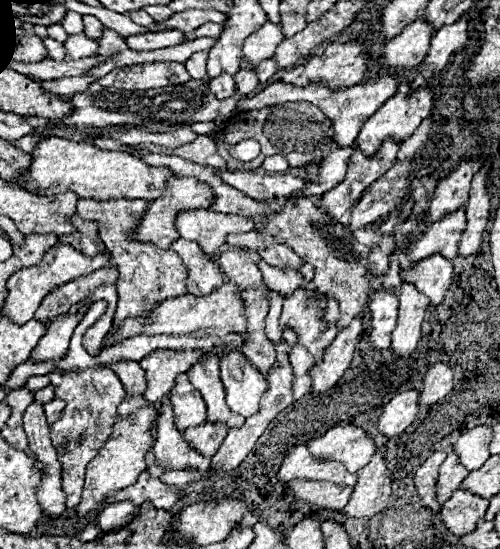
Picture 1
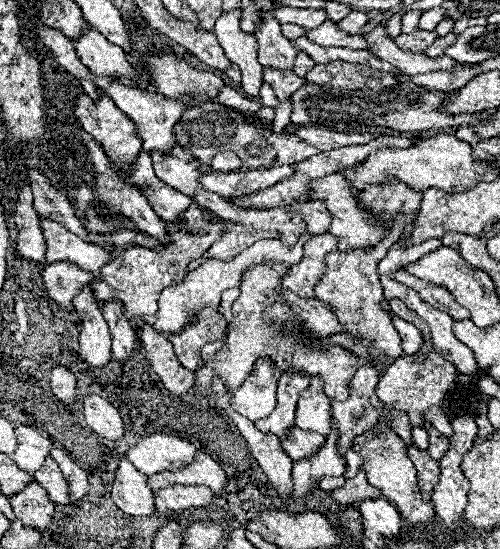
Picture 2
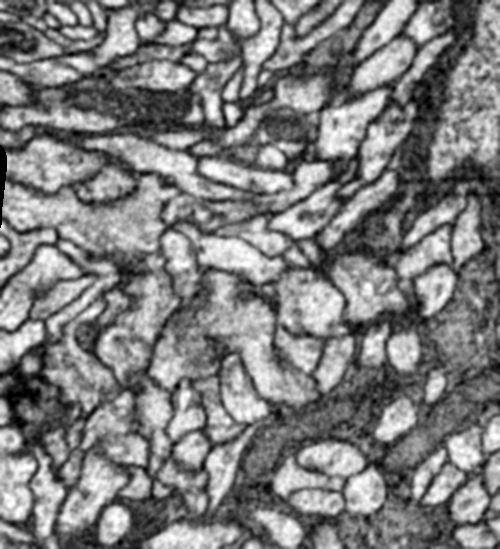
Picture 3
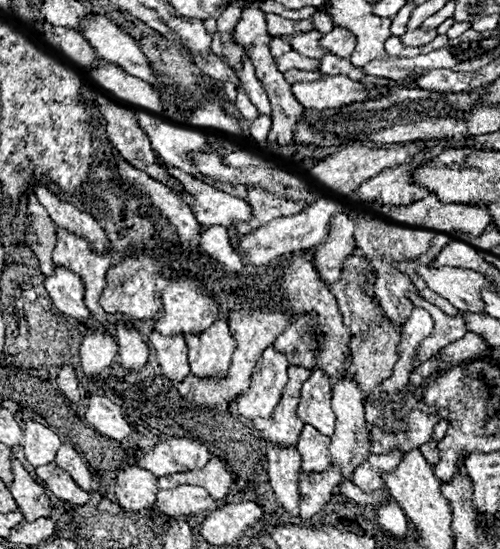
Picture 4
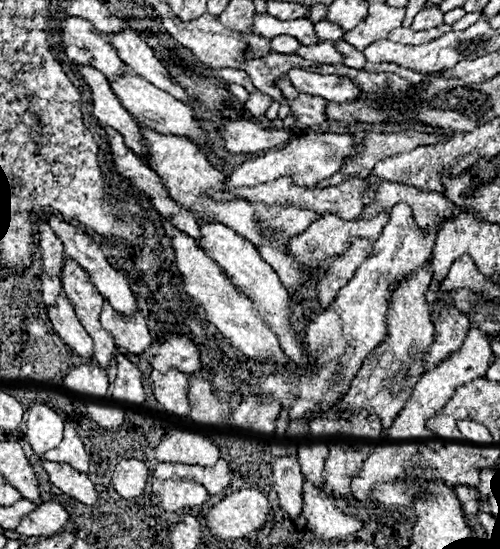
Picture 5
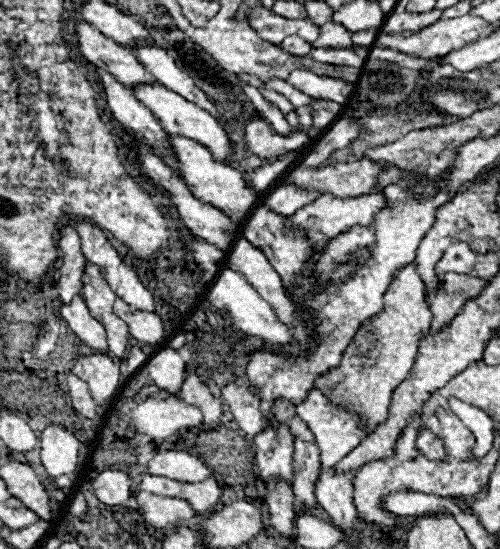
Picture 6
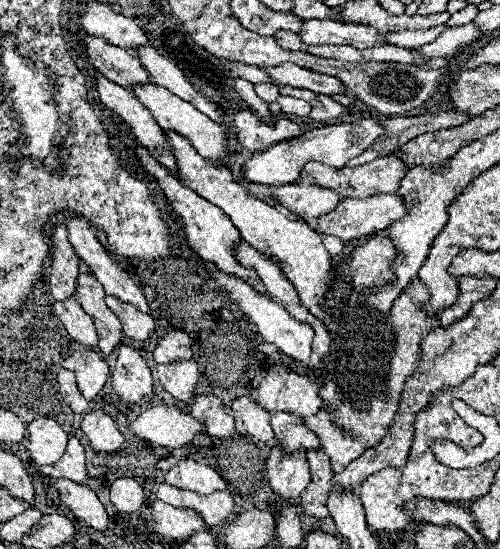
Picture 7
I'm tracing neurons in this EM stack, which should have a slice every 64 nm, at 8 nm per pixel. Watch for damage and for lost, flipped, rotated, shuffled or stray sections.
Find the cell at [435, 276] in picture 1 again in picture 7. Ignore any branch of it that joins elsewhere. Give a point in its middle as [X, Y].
[80, 326]

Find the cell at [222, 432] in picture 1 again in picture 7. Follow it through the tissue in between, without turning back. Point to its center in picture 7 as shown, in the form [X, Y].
[313, 500]

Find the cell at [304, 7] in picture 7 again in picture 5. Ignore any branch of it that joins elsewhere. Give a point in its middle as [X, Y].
[317, 12]

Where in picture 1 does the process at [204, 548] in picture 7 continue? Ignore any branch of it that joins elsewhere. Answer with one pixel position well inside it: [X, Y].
[337, 548]

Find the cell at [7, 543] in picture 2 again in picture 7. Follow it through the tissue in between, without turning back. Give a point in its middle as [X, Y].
[53, 531]

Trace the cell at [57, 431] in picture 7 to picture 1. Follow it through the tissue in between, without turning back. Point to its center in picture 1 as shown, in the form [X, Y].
[472, 449]

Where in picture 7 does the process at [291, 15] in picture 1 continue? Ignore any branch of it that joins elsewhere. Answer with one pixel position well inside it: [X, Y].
[187, 7]

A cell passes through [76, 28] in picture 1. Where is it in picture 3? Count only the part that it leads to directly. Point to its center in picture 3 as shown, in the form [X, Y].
[61, 13]

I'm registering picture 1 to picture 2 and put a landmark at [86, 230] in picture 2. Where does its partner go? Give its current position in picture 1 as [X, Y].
[413, 230]

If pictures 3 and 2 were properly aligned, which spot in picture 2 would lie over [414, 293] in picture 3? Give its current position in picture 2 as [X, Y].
[85, 293]

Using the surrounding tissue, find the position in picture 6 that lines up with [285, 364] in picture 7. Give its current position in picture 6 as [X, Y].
[273, 357]

